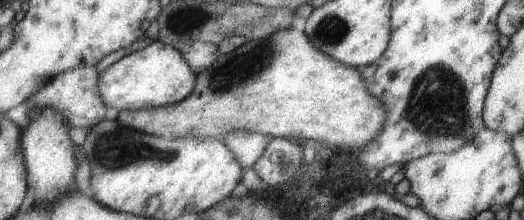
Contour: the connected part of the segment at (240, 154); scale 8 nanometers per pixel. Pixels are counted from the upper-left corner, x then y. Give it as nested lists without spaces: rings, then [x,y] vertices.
[[[235,130],[226,133],[220,140],[243,168],[253,167],[263,155],[271,136],[265,136],[252,131]]]

